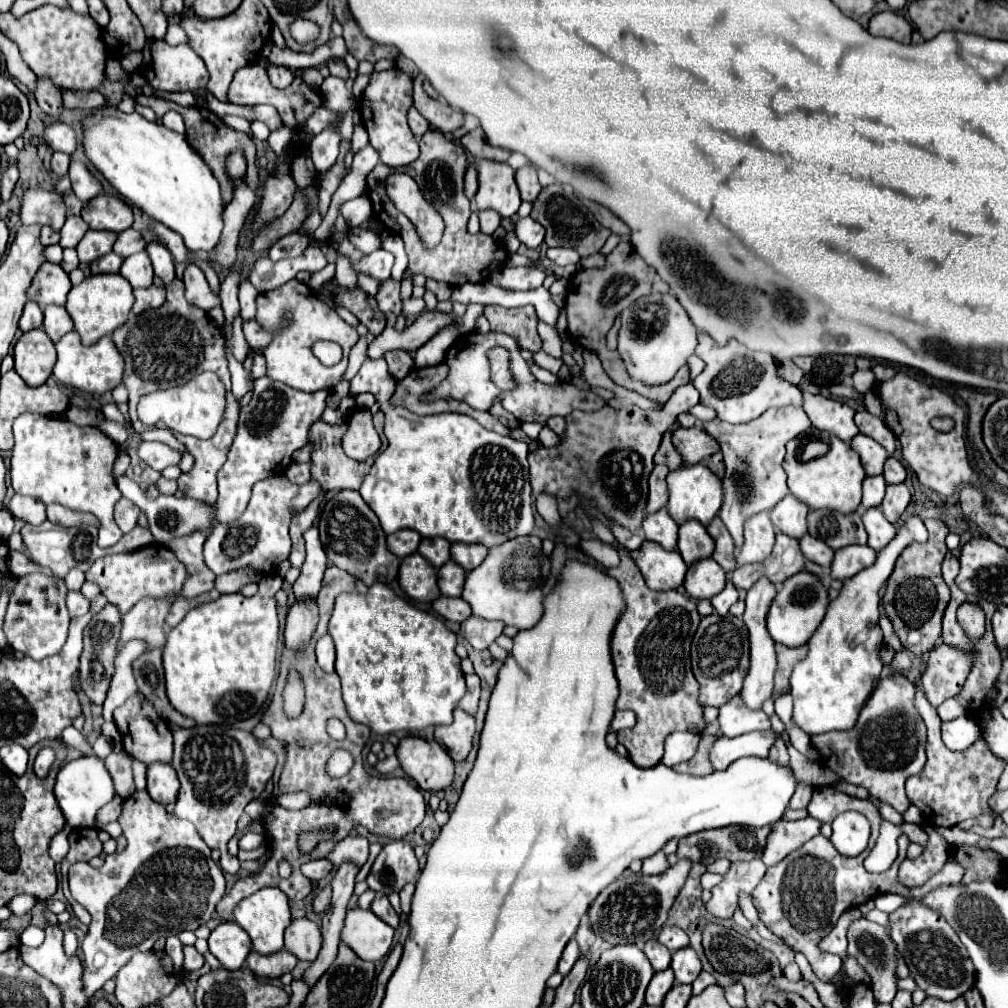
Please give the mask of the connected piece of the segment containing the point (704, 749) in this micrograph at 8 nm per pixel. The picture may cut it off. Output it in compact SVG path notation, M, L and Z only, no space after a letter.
M705 735L705 737L701 737L697 753L689 761L679 763L673 769L681 771L681 773L691 773L691 775L709 775L709 773L713 773L713 765L709 761L709 749L713 747L713 743L717 739L719 739L719 735Z

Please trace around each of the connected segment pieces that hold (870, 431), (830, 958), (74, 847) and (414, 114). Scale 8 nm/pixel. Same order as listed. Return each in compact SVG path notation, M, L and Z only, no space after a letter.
M863 409L863 411L855 413L855 423L857 423L857 427L859 427L859 431L863 435L875 439L879 445L885 447L885 451L889 455L893 455L893 451L897 447L897 439L895 439L895 435L887 429L887 425L879 417L875 417L867 409Z
M847 795L847 807L857 807L857 811L863 813L869 819L871 834L867 849L863 853L859 853L855 857L843 857L837 849L833 849L833 843L827 843L825 837L813 837L809 843L805 843L803 847L793 851L781 863L769 867L765 877L761 879L761 883L753 889L753 903L757 907L761 921L765 923L765 927L771 933L775 933L779 939L783 939L783 943L787 947L803 953L807 957L807 961L811 963L815 975L821 981L827 981L827 983L841 969L841 957L823 953L817 947L817 943L819 943L819 939L823 939L835 927L835 923L837 923L837 919L841 917L843 911L859 907L869 897L881 895L881 893L899 893L899 895L905 895L905 897L907 895L923 897L923 895L927 895L927 891L931 893L937 887L955 885L963 877L963 867L955 861L947 861L945 867L941 869L941 873L929 878L923 887L905 889L897 881L897 867L905 859L905 847L909 845L907 835L901 835L901 851L899 851L895 863L887 869L887 873L871 875L863 867L863 861L865 861L865 857L869 855L869 851L873 849L873 845L879 837L879 827L881 827L879 809L867 799L857 799L857 797L849 797L849 795Z
M93 827L91 829L73 829L69 833L69 843L71 843L71 849L61 863L63 871L67 871L73 863L89 861L95 855L101 855L101 851L103 851L103 845L97 837L97 829L93 829Z
M415 107L409 109L409 127L411 127L411 131L413 131L413 135L415 135L417 139L419 139L425 131L429 131L427 119L423 119L421 113L419 113Z

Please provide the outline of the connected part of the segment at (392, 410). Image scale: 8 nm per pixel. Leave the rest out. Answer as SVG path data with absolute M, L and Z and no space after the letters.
M365 357L359 373L351 379L351 393L373 393L387 419L387 449L377 455L359 493L373 507L383 531L389 535L399 529L413 529L423 537L443 537L451 543L481 543L497 547L509 539L529 535L535 527L533 497L529 485L529 445L511 435L499 435L481 427L475 419L459 413L419 417L409 409L391 405L395 387L385 359Z

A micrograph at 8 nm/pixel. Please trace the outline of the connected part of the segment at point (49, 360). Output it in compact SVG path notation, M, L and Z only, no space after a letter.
M33 329L21 335L13 349L15 371L29 387L43 385L55 365L53 341L45 335L43 329Z

